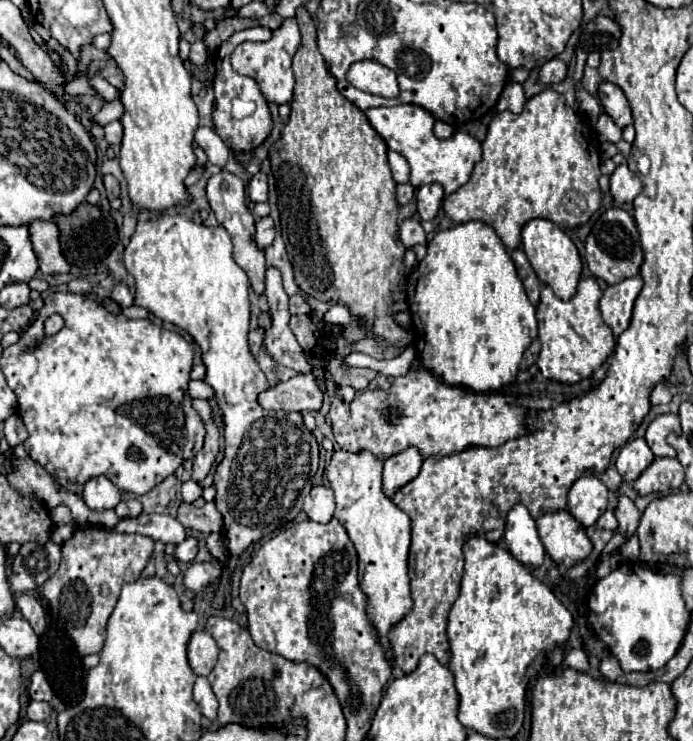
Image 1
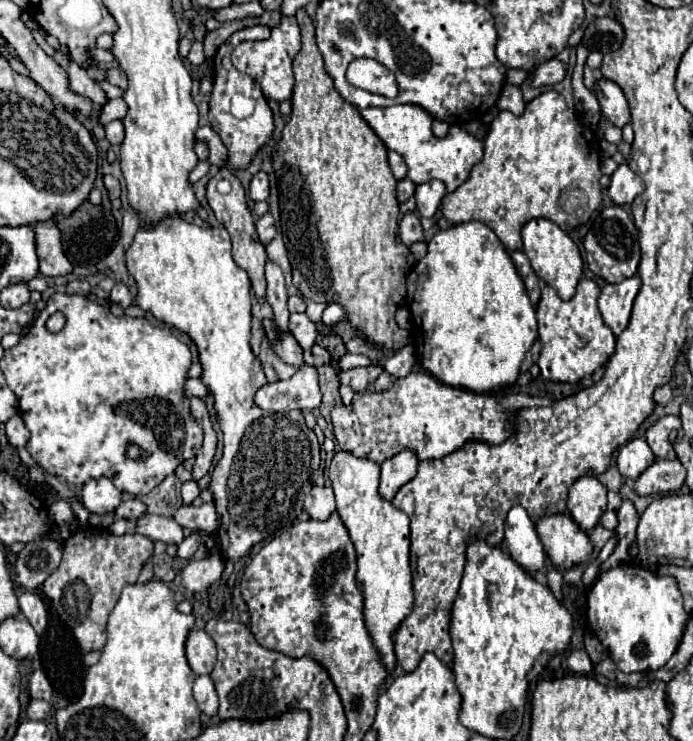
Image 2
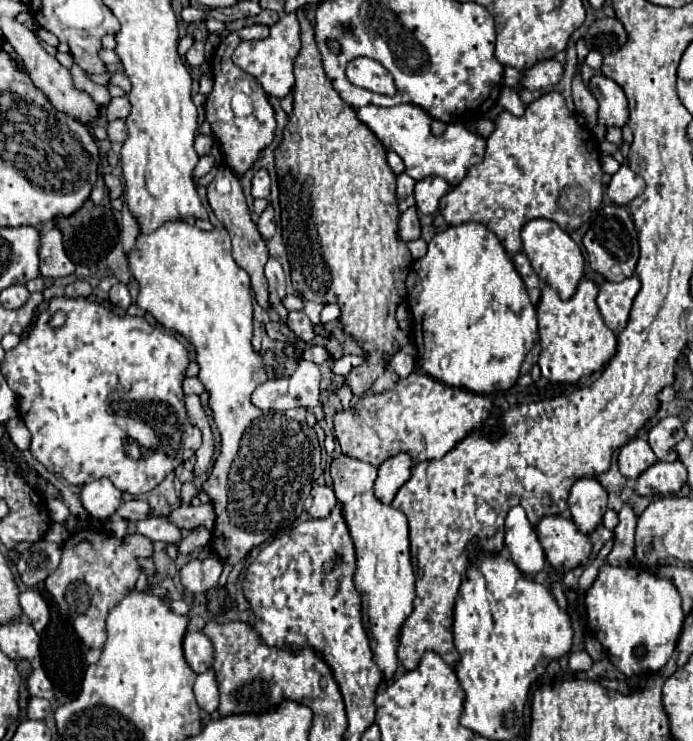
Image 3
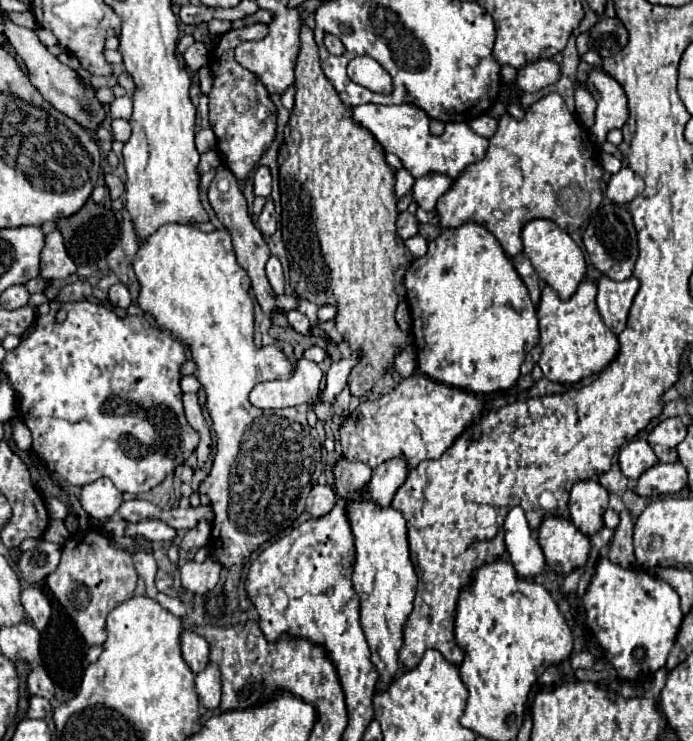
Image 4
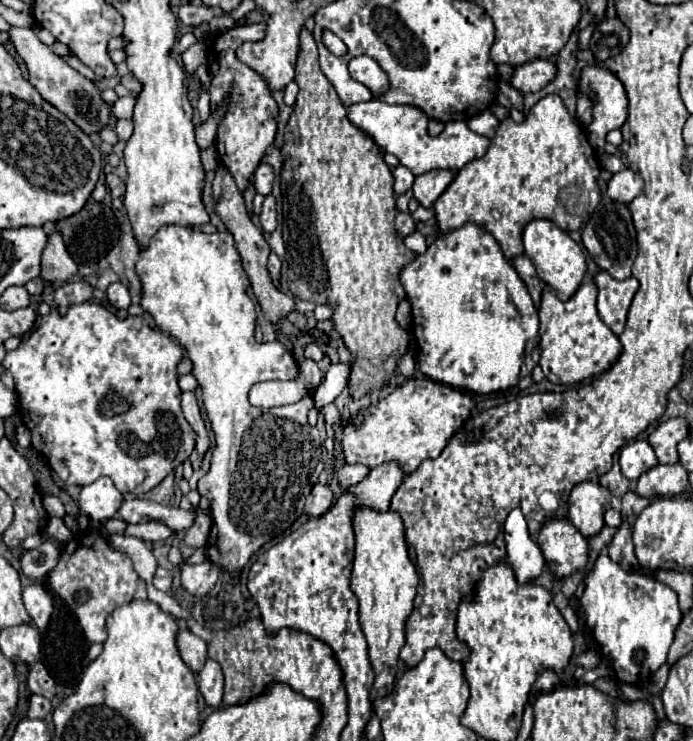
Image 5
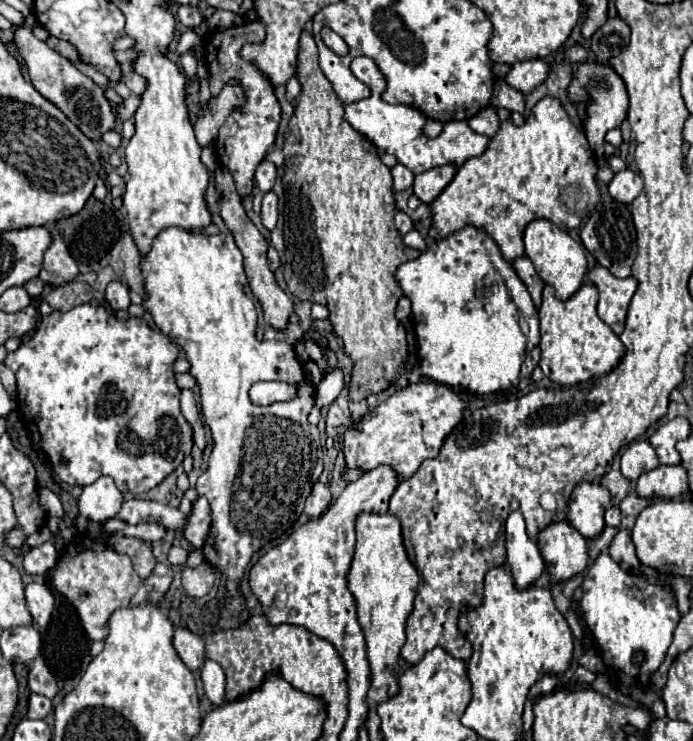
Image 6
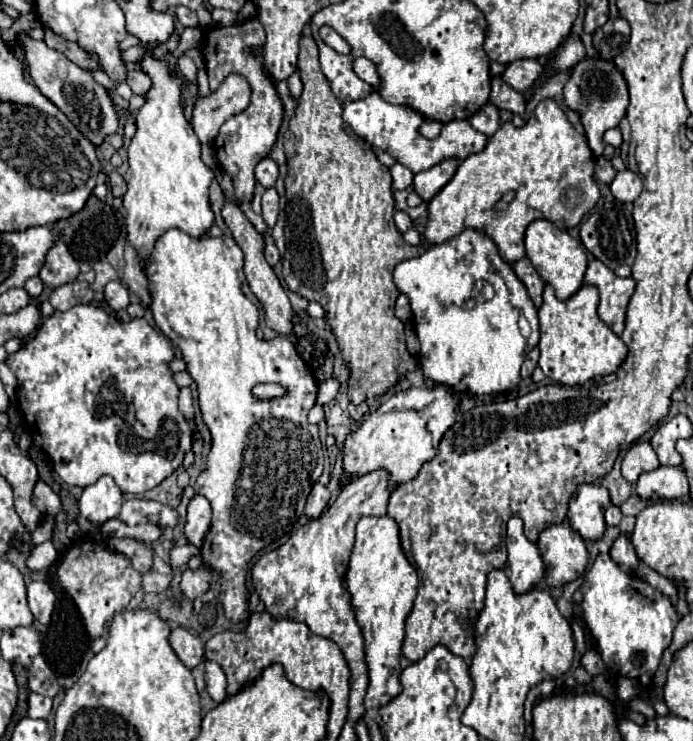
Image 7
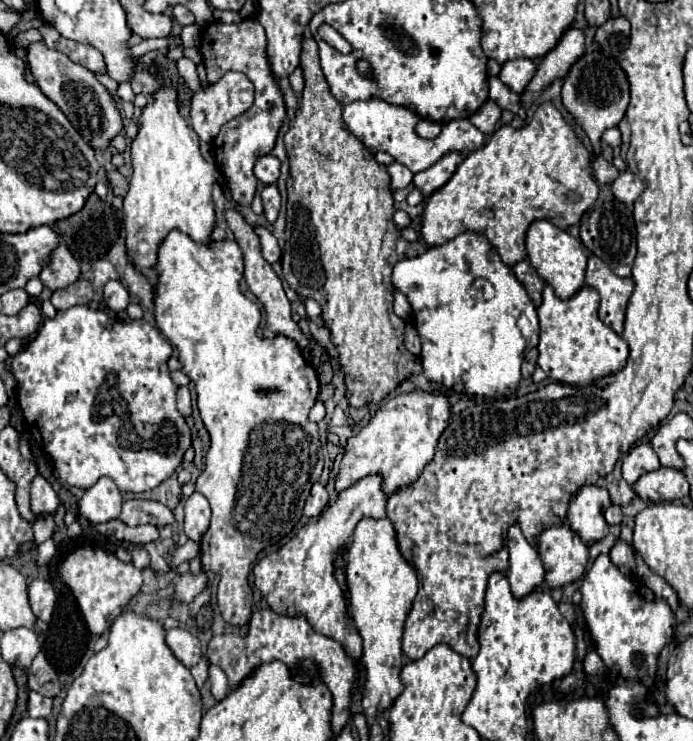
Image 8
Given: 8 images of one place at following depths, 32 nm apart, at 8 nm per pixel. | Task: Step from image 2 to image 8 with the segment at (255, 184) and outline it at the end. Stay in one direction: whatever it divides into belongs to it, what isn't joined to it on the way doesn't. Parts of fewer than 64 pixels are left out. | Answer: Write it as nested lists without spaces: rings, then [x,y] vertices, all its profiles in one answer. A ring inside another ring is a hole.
[[[270,154],[262,156],[254,166],[254,174],[264,186],[274,184],[278,180],[278,176],[280,176],[280,160],[270,156]]]

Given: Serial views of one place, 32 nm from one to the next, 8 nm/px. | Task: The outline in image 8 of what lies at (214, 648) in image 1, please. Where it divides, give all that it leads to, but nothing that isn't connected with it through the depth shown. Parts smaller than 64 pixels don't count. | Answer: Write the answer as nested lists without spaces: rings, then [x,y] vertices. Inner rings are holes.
[[[170,628],[166,634],[166,644],[170,646],[170,650],[174,652],[174,656],[188,668],[196,666],[202,658],[202,644],[200,640],[184,630],[184,628]]]

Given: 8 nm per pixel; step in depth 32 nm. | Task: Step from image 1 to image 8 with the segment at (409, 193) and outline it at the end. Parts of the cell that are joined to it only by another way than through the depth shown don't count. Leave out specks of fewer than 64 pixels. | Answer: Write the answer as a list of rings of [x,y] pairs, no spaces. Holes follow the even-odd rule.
[[[394,162],[394,164],[388,166],[388,174],[392,178],[392,190],[402,190],[402,188],[410,186],[410,182],[414,178],[414,174],[406,166],[402,166],[398,162]]]

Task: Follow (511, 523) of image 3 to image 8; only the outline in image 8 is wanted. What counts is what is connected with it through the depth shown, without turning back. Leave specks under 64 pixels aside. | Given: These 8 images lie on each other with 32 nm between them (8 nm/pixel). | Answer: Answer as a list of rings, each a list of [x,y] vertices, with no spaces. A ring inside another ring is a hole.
[[[516,520],[508,528],[508,552],[510,566],[506,576],[512,586],[512,594],[516,598],[522,598],[544,580],[544,566],[538,550],[524,538]]]

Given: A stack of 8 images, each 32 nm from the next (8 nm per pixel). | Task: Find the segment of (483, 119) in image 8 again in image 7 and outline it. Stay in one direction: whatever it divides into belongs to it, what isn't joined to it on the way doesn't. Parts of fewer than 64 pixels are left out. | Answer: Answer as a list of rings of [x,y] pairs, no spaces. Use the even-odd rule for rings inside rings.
[[[486,104],[480,112],[476,112],[470,118],[470,124],[472,124],[474,130],[486,134],[488,138],[494,136],[494,132],[498,130],[498,124],[496,124],[496,106],[494,104]]]

